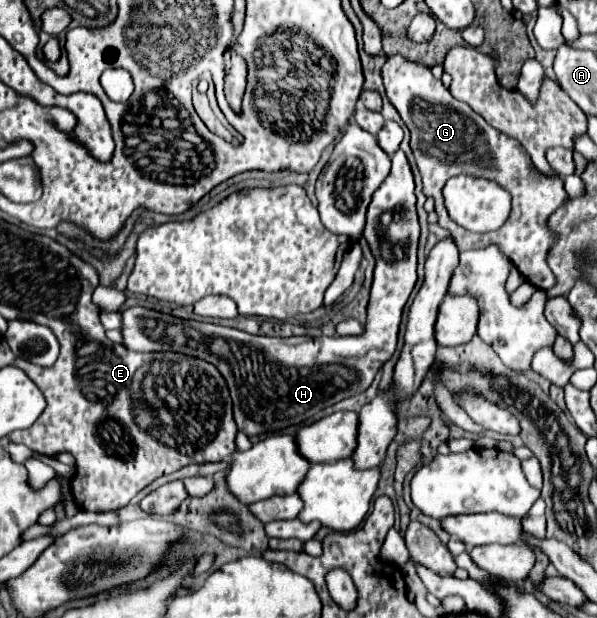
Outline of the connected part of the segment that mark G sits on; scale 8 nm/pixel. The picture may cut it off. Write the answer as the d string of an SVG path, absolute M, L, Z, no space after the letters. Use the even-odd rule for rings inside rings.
M392 54L382 66L382 80L388 100L410 130L410 148L422 176L422 192L426 198L434 198L440 228L450 232L450 238L460 250L478 250L496 244L516 264L520 274L528 278L526 282L530 282L538 290L552 288L556 280L546 262L546 256L550 252L550 246L554 244L554 234L546 228L546 218L568 198L562 180L540 174L518 140L498 132L466 102L456 100L450 90L432 76L428 66L410 62L400 54ZM454 174L482 176L510 192L512 210L500 230L488 234L472 234L464 228L454 228L452 220L448 220L442 200L442 186Z

